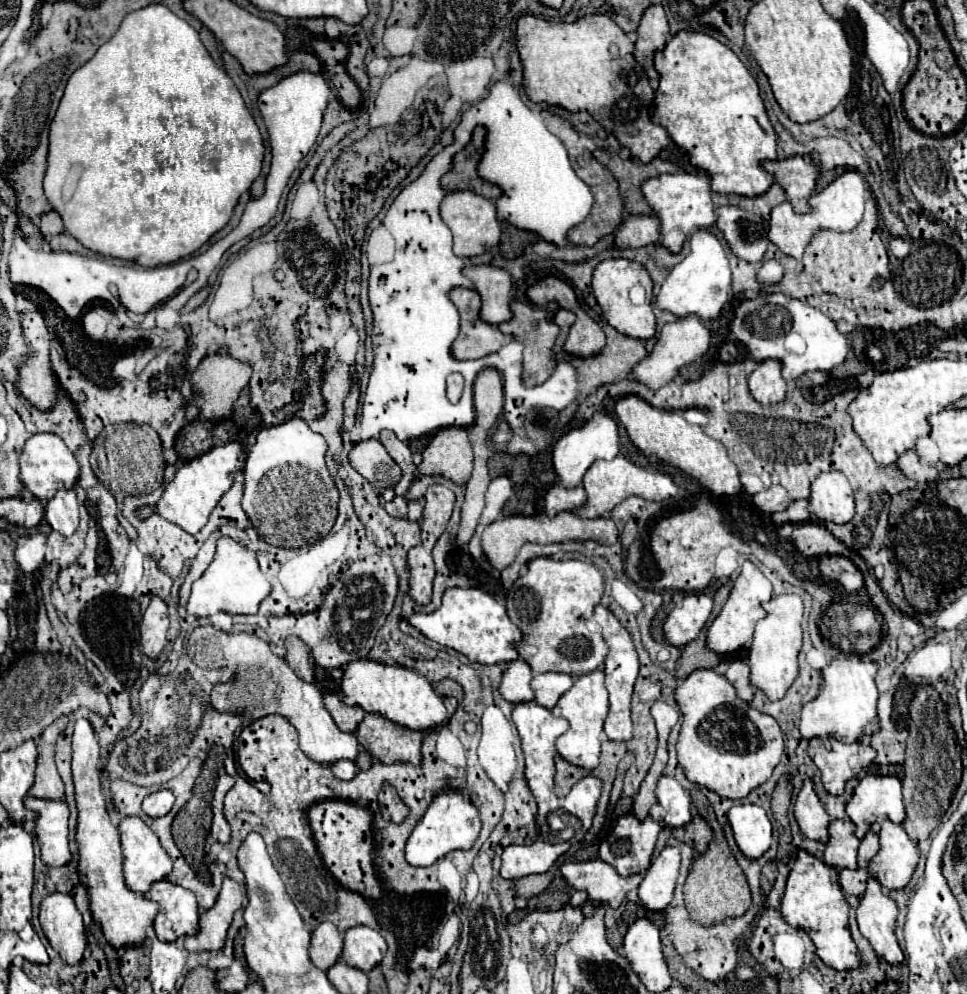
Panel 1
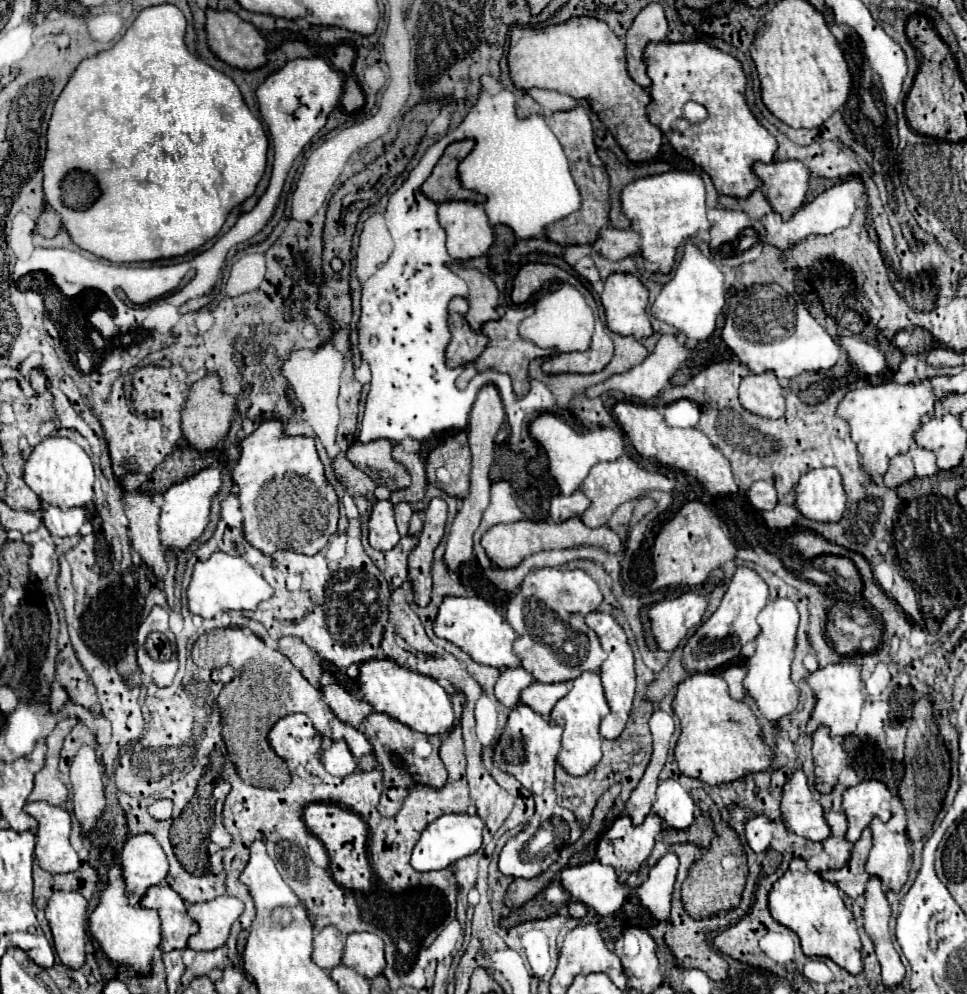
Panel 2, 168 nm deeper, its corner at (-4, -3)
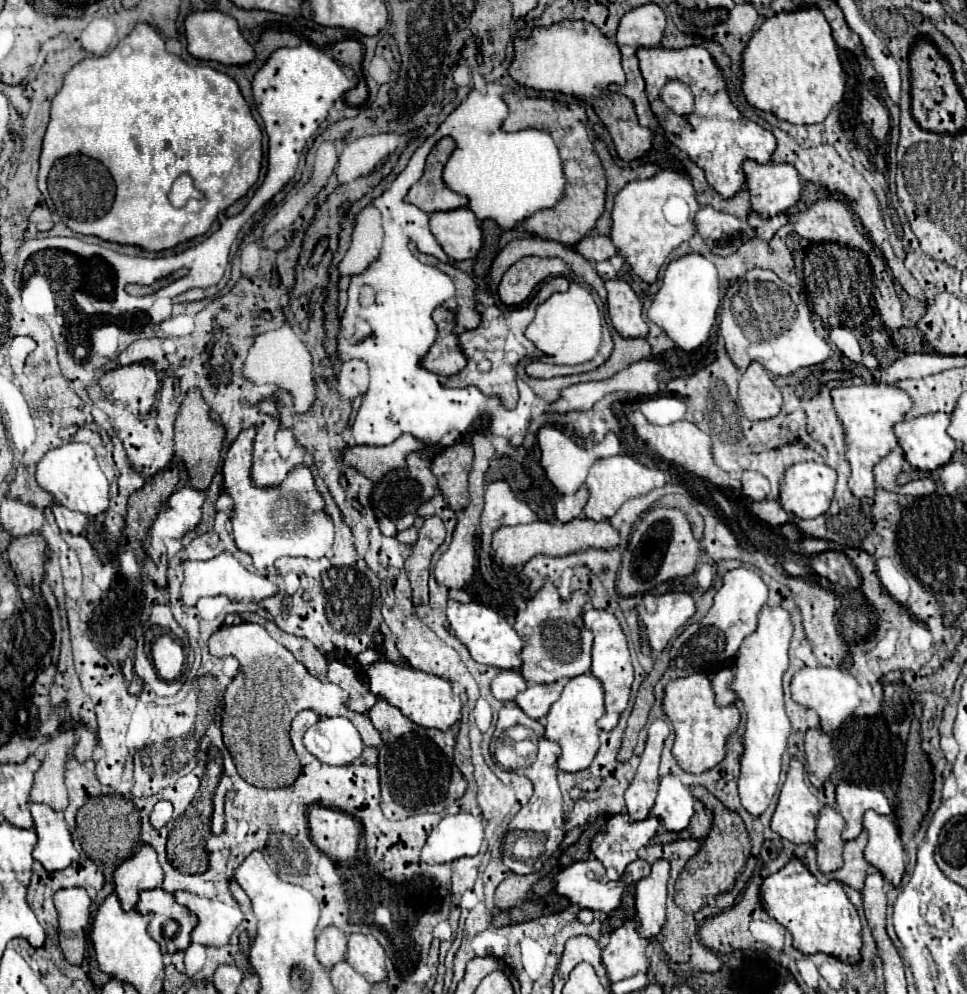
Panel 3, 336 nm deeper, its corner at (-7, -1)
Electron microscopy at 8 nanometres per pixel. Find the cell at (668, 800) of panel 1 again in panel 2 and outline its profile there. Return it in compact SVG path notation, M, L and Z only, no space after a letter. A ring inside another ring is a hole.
M662 780L658 784L652 810L676 830L686 830L694 822L694 800L676 780Z

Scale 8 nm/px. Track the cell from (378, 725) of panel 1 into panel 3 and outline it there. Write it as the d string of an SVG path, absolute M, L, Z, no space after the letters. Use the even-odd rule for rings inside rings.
M385 698L367 712L373 726L383 736L383 746L379 748L379 774L381 774L381 808L389 820L403 820L411 814L439 812L451 806L467 790L467 780L453 762L455 748L455 728L447 732L429 730L411 722L401 714L399 708L391 706ZM421 732L421 736L419 736ZM421 754L421 770L419 770Z

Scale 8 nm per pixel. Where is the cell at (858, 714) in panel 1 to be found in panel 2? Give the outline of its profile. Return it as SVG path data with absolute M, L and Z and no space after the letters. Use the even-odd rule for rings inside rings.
M838 662L820 668L808 676L808 684L816 694L814 712L806 724L806 732L812 734L818 726L828 726L832 736L850 736L856 732L856 724L864 706L864 684L860 678L860 666L854 662Z

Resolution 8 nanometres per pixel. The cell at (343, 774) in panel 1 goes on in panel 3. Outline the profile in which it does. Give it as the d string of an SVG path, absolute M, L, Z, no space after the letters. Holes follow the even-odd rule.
M343 716L321 718L305 732L305 746L331 766L351 764L363 752L363 740L351 720Z

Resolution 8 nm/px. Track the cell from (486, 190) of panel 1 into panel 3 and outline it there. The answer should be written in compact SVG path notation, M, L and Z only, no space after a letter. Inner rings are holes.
M441 138L433 146L431 154L427 156L427 164L425 164L423 176L407 192L405 200L409 204L421 208L427 214L439 212L439 210L455 210L455 208L467 206L469 200L465 196L449 190L443 184L443 178L441 178L443 166L445 166L445 162L447 162L447 158L451 156L453 150L455 150L455 142L451 138Z

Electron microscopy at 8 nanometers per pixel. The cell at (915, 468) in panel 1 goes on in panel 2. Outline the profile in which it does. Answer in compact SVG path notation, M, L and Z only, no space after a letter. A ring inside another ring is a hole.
M900 454L890 462L888 472L884 474L884 484L892 488L892 486L900 486L904 482L910 482L912 478L916 478L912 458L910 458L910 454Z

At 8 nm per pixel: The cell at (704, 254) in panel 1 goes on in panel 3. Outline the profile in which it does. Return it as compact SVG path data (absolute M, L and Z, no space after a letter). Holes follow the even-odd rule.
M687 254L679 260L673 260L667 266L663 274L663 284L659 292L653 296L651 308L647 310L647 318L655 322L673 340L677 348L691 352L709 338L719 304L721 294L719 294L717 268L701 254Z

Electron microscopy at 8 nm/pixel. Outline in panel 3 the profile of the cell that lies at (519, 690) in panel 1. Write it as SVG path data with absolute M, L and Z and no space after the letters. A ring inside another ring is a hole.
M501 670L491 682L491 694L501 702L513 700L525 688L527 688L527 682L517 670Z

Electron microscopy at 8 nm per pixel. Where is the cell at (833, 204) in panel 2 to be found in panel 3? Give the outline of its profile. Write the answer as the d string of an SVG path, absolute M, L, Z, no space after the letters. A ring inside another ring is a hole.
M751 212L747 216L747 224L755 230L757 238L761 238L761 240L769 240L777 232L777 228L781 228L785 222L787 222L787 216L783 216L783 214L773 216L773 218L761 218L759 214Z

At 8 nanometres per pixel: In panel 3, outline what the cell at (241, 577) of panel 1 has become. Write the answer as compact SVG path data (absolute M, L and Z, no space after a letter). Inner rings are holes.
M223 552L207 562L197 562L197 560L185 560L183 562L183 572L185 572L185 580L181 584L181 598L187 606L195 606L195 602L201 596L217 596L223 594L231 600L245 600L245 602L259 602L263 598L275 596L277 594L277 586L273 582L269 582L267 578L253 574L249 570L245 570L229 552Z

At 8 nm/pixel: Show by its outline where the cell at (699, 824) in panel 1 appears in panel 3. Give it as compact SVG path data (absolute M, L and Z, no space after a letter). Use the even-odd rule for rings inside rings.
M697 806L693 818L691 818L691 826L689 826L689 832L691 832L691 838L695 840L703 840L709 830L711 830L711 822L713 822L713 814L711 810L707 810L705 806Z

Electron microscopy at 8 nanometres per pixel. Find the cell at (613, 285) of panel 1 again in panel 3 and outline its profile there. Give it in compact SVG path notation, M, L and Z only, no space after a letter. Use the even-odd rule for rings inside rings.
M609 280L605 282L607 288L607 308L611 316L613 328L623 338L643 338L647 336L649 328L641 318L641 300L631 290L625 280Z

